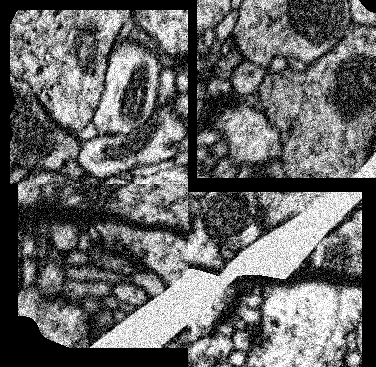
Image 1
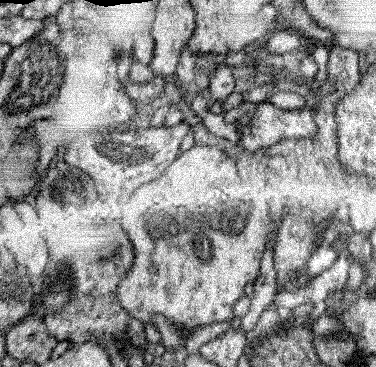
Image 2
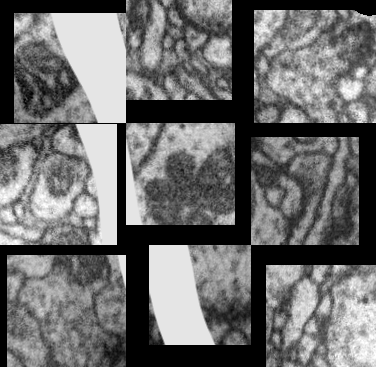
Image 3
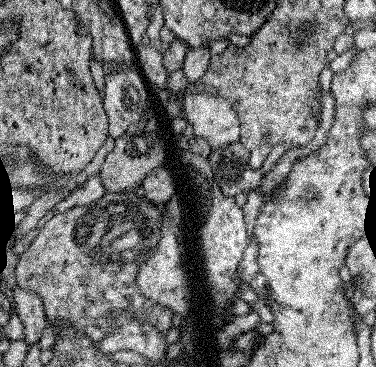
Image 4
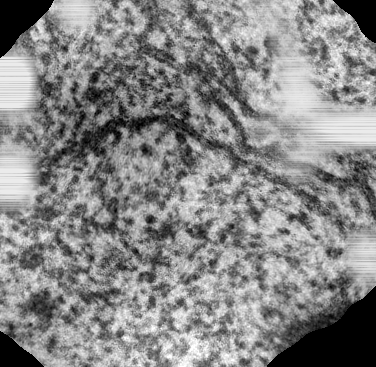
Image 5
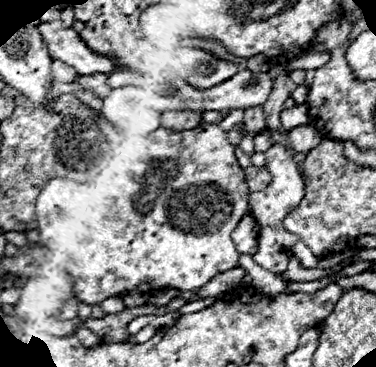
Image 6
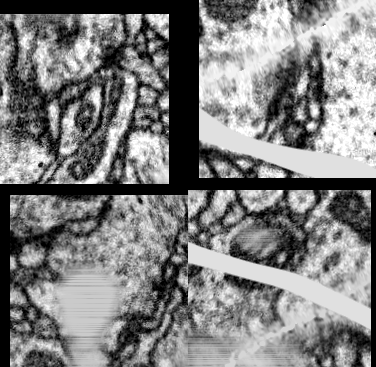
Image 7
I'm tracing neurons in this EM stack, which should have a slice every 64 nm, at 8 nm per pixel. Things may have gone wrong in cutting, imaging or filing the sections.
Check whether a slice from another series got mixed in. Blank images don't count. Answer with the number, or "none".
5

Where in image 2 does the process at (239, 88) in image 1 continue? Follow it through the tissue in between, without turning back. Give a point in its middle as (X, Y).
(221, 85)

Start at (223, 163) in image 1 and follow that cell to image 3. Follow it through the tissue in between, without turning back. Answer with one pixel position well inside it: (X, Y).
(267, 117)

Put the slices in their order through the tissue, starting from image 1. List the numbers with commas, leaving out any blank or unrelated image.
1, 4, 7, 6, 3, 2

